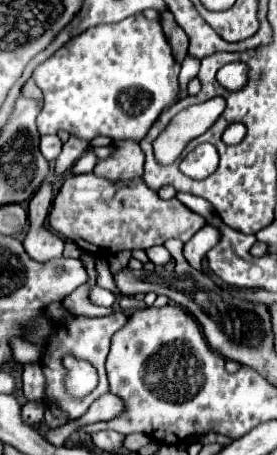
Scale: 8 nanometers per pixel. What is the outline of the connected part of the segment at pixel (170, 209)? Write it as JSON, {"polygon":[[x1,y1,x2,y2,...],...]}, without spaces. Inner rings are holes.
{"polygon":[[95,173,71,175,65,179,49,213,49,227,77,243,91,255,115,255,125,249,149,249,177,237,187,243,207,221,189,211,179,199,161,199,147,183,137,177,129,181,109,181]]}

